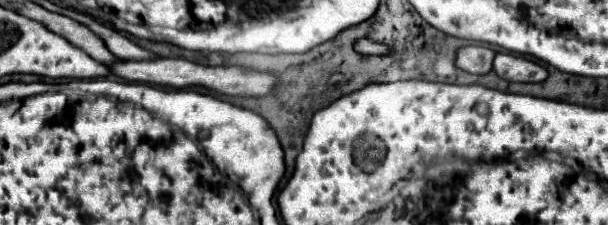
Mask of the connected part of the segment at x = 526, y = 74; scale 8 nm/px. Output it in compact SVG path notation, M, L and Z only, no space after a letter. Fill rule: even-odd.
M502 52L494 56L494 72L510 82L544 82L548 76L548 72L540 64Z

